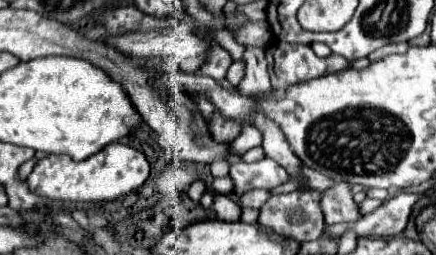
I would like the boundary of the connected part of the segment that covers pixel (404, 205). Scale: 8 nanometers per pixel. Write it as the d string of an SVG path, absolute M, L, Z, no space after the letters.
M398 193L378 209L362 217L354 223L326 224L326 232L334 238L340 238L345 231L354 231L356 237L396 237L404 231L406 221L410 217L412 205L416 203L416 195L412 193Z

